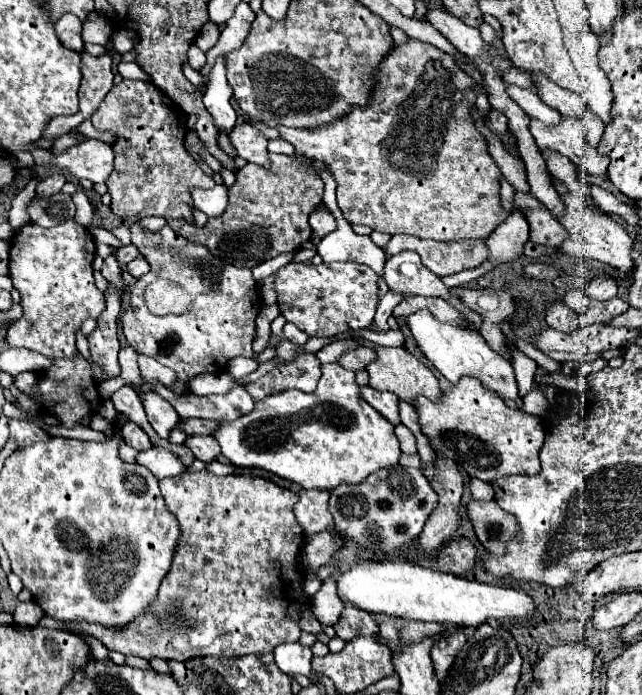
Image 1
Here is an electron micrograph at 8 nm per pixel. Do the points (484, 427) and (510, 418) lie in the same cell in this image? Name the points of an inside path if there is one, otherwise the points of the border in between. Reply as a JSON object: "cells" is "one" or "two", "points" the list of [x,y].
{"cells":"one","points":[[499,427]]}

